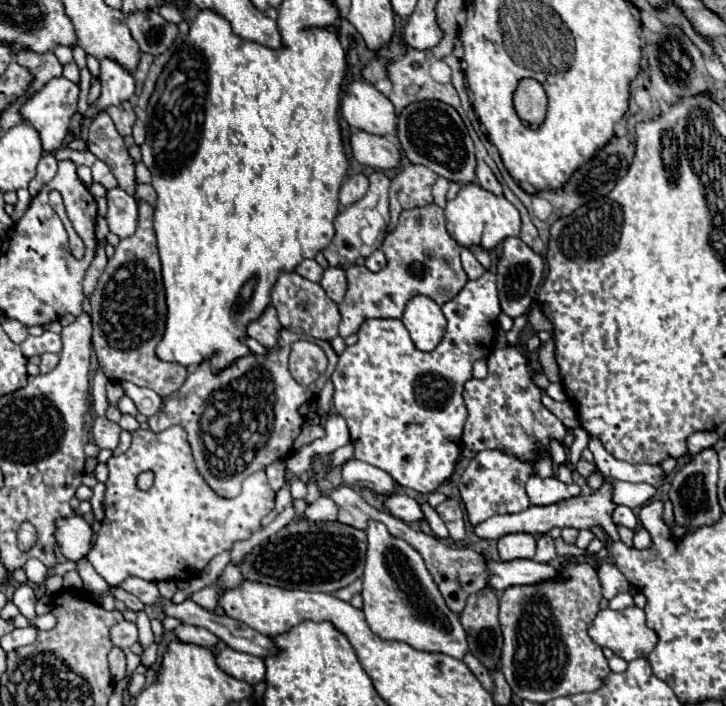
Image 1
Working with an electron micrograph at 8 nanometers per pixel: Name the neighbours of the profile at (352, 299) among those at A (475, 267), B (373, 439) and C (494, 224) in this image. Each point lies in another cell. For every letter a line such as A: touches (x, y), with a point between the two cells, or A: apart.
A: touches (462, 265)
B: touches (376, 318)
C: touches (448, 230)

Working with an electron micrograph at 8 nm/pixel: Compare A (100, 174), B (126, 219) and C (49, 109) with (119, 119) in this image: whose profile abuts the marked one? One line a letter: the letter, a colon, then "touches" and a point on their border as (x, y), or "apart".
A: apart
B: apart
C: apart

